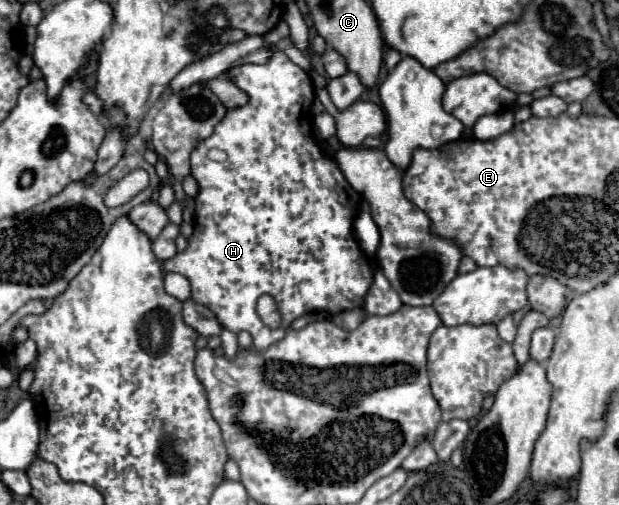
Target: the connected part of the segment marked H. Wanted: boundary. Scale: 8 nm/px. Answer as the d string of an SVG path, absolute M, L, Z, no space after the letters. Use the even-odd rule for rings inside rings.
M274 50L274 54L270 56L270 62L266 64L258 64L258 66L250 66L250 64L242 64L242 66L234 66L230 70L226 70L226 78L238 86L242 92L248 94L248 102L244 106L236 106L236 108L228 108L226 116L222 118L222 122L218 122L218 126L214 128L214 134L202 142L198 142L198 146L192 152L192 176L196 178L200 192L194 198L196 202L196 218L194 218L194 232L188 238L188 248L184 252L178 252L174 258L166 260L162 266L166 272L178 272L182 276L186 276L190 280L192 286L192 300L196 304L202 304L206 308L210 308L214 312L214 316L218 318L218 322L234 332L240 334L242 330L248 332L254 340L254 348L258 352L266 352L274 342L282 340L286 334L286 328L302 314L306 312L314 312L314 310L326 310L330 312L332 306L344 306L344 310L350 310L358 304L364 302L368 288L374 282L374 274L370 268L370 262L366 258L366 254L362 252L356 234L354 234L354 218L360 206L360 196L352 190L352 186L346 182L342 170L338 170L338 164L334 162L334 158L326 156L312 134L312 100L314 100L314 84L312 78L308 76L308 72L304 72L300 66L296 66L282 50ZM262 294L270 294L276 304L278 310L282 314L282 326L272 330L268 326L262 324L262 320L256 314L256 300Z

